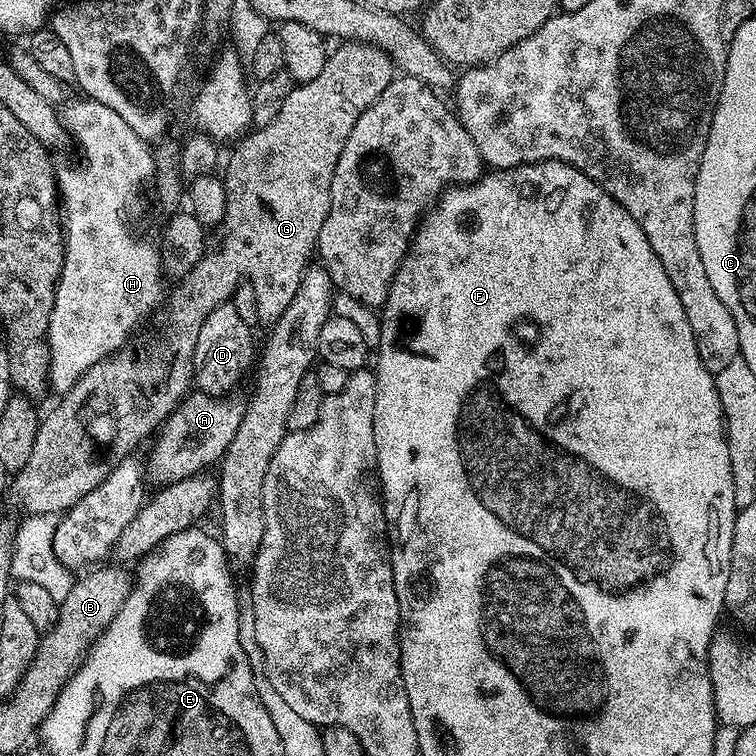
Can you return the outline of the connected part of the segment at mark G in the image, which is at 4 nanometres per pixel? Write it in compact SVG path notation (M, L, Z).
M344 42L336 47L340 48L333 47L329 51L326 66L322 66L318 78L310 78L310 82L305 84L296 84L290 94L286 94L286 102L282 102L274 122L249 131L233 147L237 148L229 154L226 170L222 172L226 212L222 222L205 237L203 256L198 258L198 266L194 266L190 274L179 277L177 284L180 285L167 293L168 313L164 320L168 325L164 333L137 352L128 346L90 366L90 370L86 370L86 374L74 382L72 389L57 399L60 401L49 410L48 417L40 420L40 429L34 438L34 451L26 466L22 466L22 470L10 480L10 497L24 511L22 513L31 517L67 512L82 498L86 498L90 490L97 488L112 469L125 459L126 454L133 453L130 451L142 440L147 441L167 420L193 387L196 343L202 322L206 322L210 310L229 303L236 287L242 282L242 276L232 272L236 266L241 266L254 292L260 292L260 300L268 300L268 304L258 304L258 308L268 308L268 319L272 324L293 301L311 261L309 258L311 255L313 257L322 222L329 213L330 182L338 154L342 154L342 146L346 146L346 138L350 138L354 122L358 122L358 118L380 97L382 90L390 86L394 78L394 61L379 45Z

